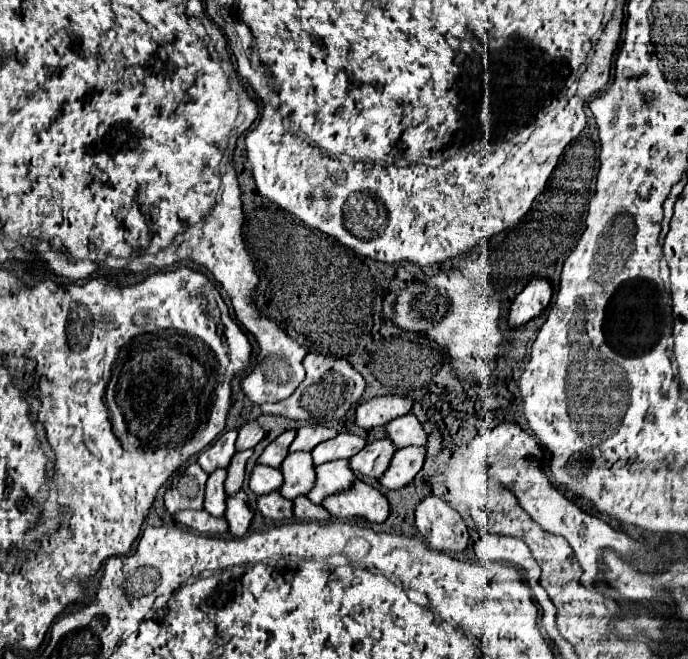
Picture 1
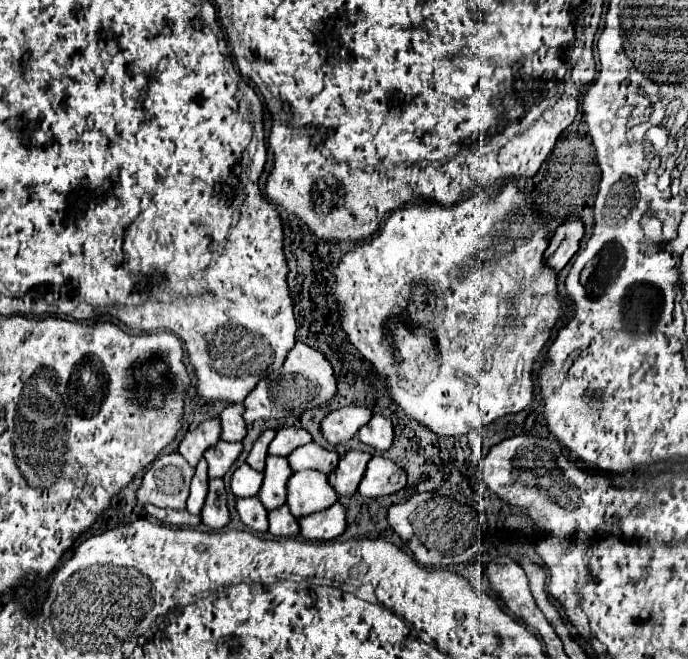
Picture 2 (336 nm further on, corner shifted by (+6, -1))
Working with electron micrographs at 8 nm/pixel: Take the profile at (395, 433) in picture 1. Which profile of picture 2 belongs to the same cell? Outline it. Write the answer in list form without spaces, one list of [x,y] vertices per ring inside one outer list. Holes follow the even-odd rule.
[[[374,415],[364,427],[360,427],[358,439],[376,451],[388,451],[394,439],[392,421],[382,415]]]

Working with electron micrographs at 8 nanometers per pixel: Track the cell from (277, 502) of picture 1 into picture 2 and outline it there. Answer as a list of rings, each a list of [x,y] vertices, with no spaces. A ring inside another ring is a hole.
[[[246,497],[246,499],[238,499],[236,501],[236,511],[240,515],[240,521],[254,529],[254,531],[268,531],[268,511],[262,507],[262,503],[258,503],[258,497]]]

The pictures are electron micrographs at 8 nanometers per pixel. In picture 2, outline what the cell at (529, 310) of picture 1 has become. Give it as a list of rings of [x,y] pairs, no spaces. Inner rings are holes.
[[[580,217],[566,219],[550,239],[550,247],[544,253],[546,263],[552,269],[562,271],[566,263],[572,259],[572,255],[580,249],[582,237],[584,237],[584,223],[580,221]]]

